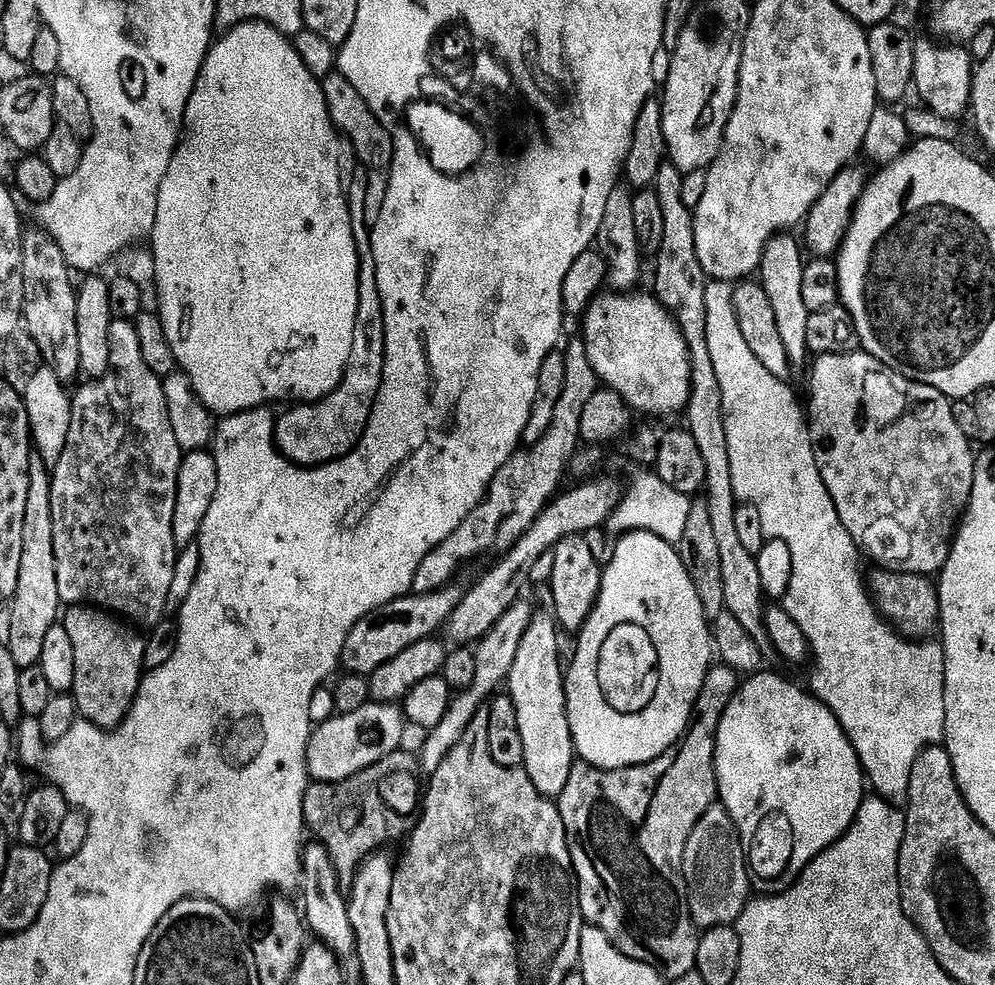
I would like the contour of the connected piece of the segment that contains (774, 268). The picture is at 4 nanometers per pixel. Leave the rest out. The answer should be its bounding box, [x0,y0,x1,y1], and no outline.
[758,232,810,370]

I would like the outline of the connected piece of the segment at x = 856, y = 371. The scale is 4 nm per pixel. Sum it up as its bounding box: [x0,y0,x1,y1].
[807,351,977,578]

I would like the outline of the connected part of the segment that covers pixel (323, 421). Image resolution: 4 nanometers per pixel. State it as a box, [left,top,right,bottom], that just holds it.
[276,173,386,468]

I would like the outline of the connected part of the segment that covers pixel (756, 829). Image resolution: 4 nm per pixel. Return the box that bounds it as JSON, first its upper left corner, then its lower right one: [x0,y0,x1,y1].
[716,670,866,894]

